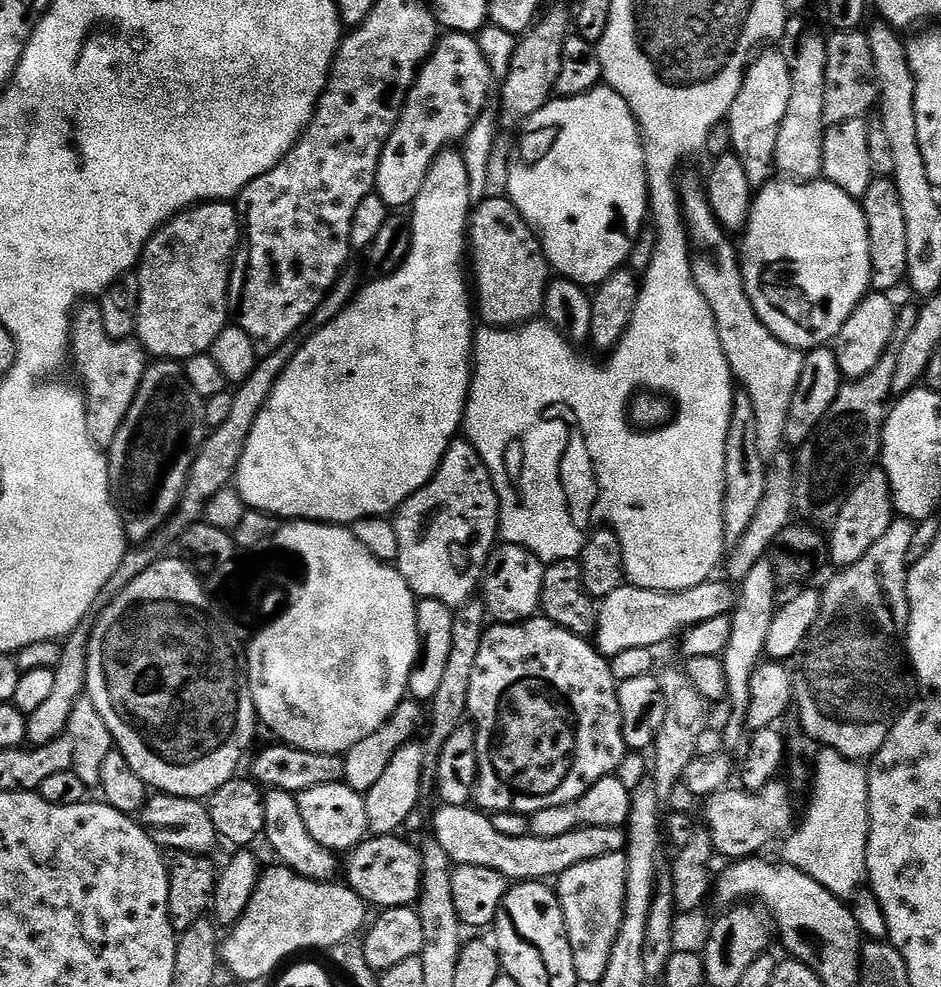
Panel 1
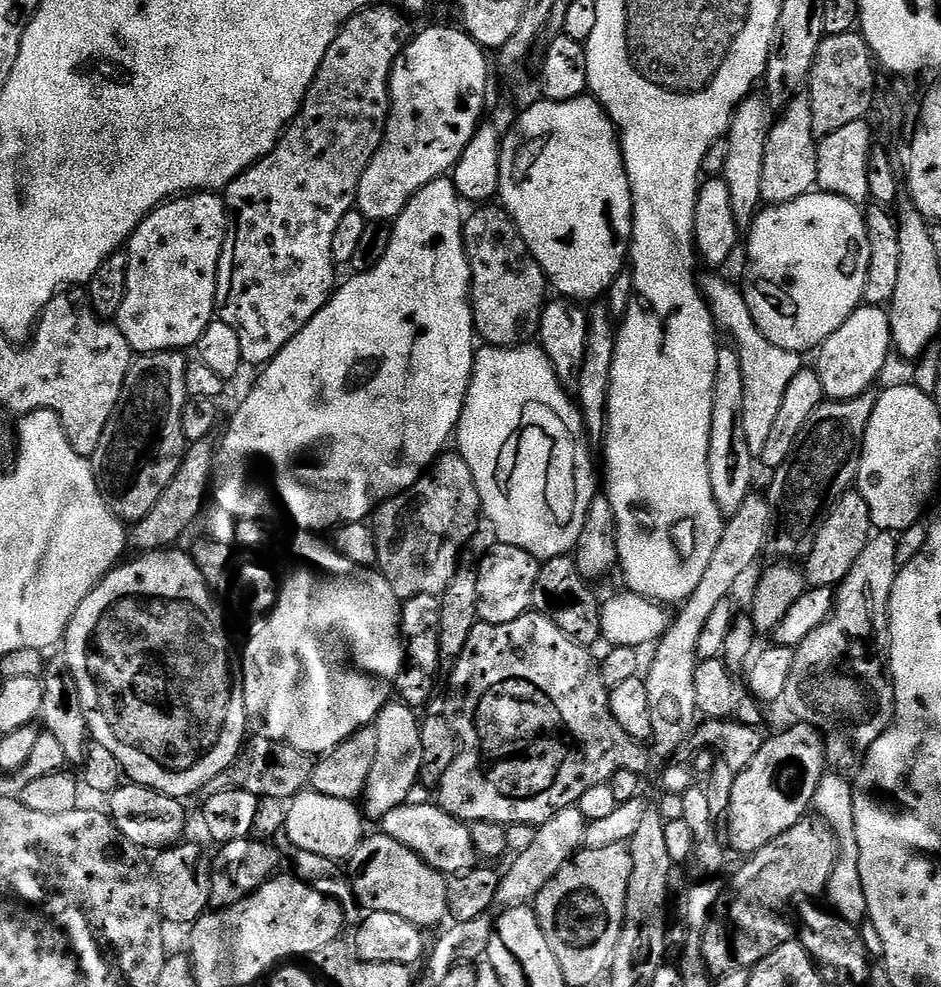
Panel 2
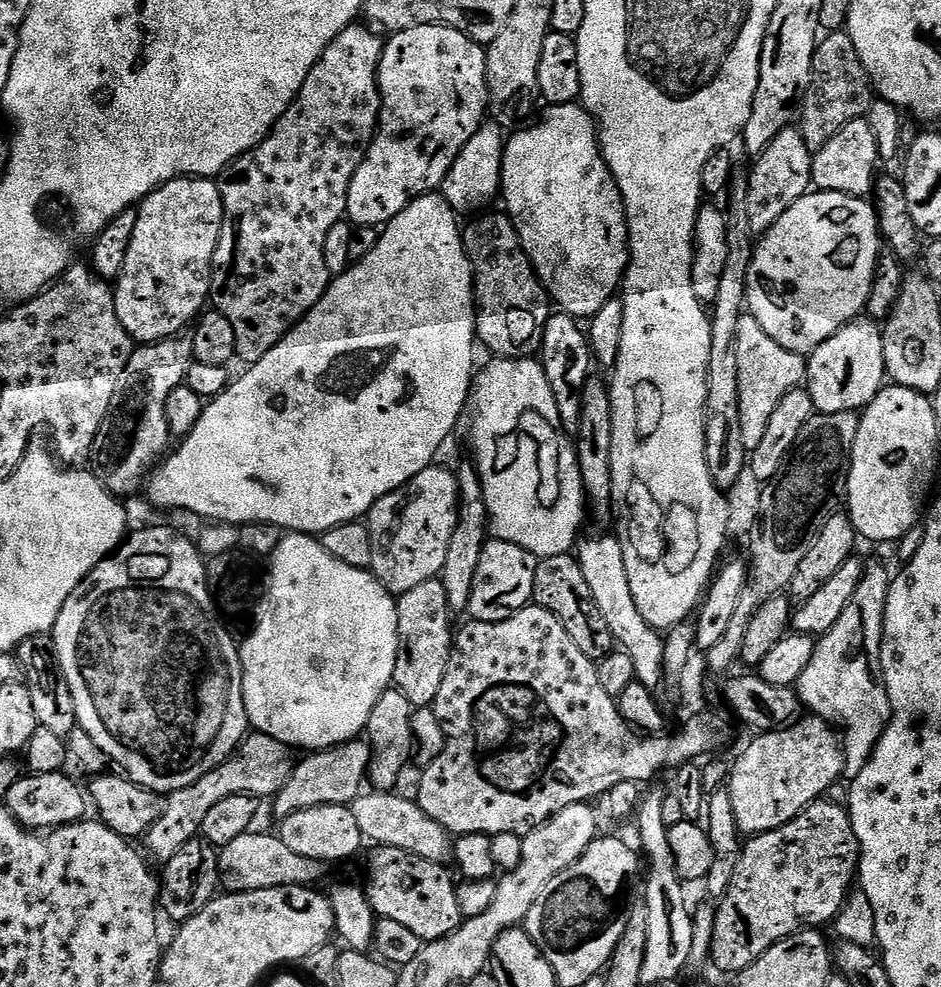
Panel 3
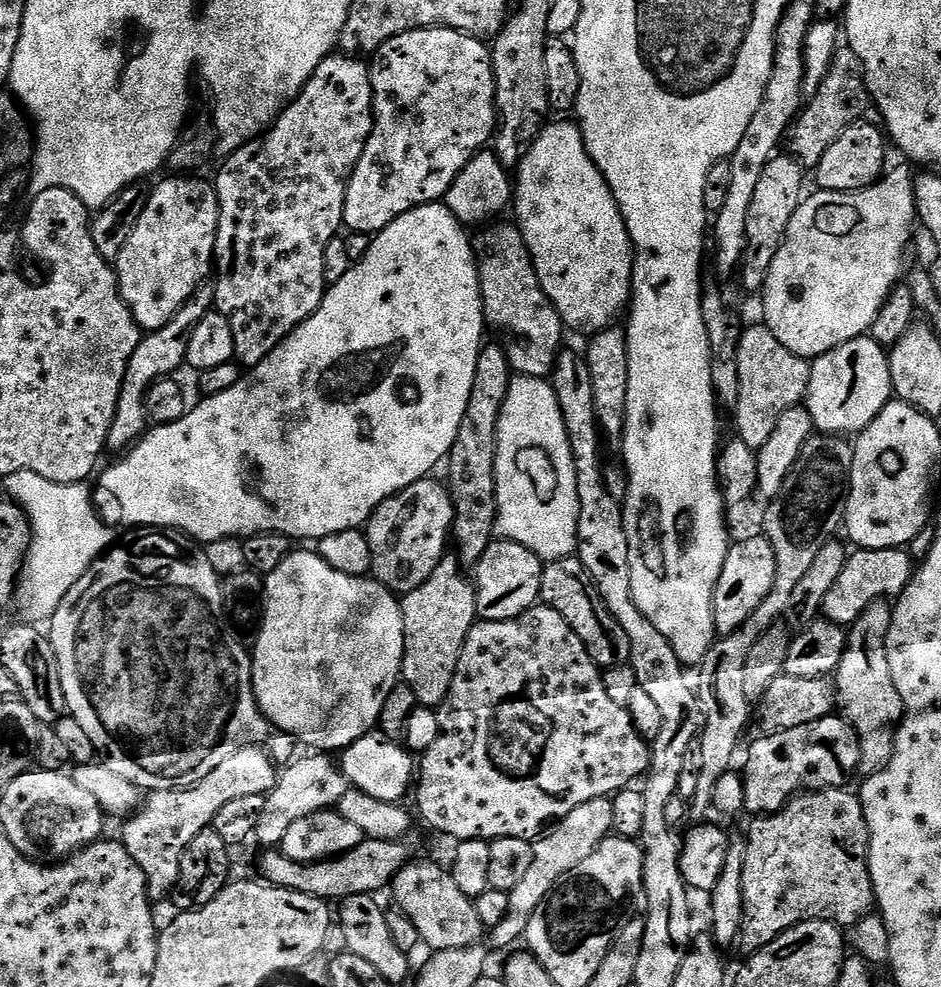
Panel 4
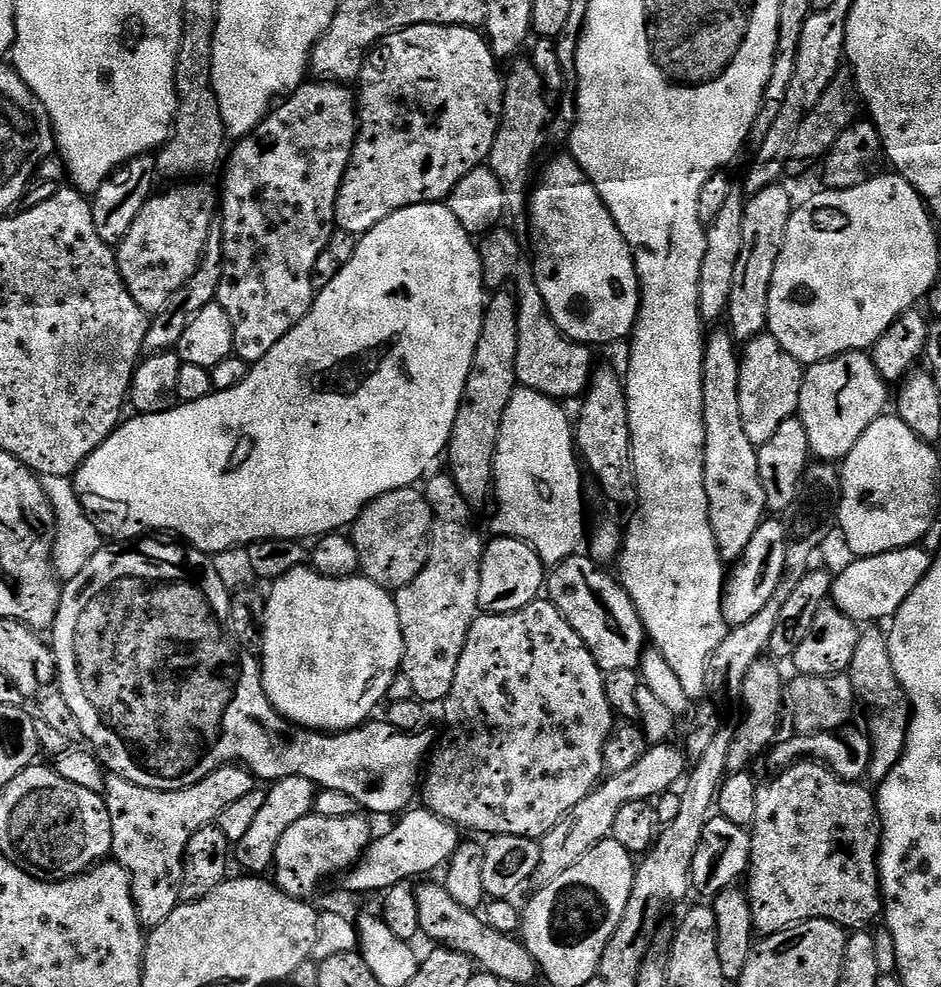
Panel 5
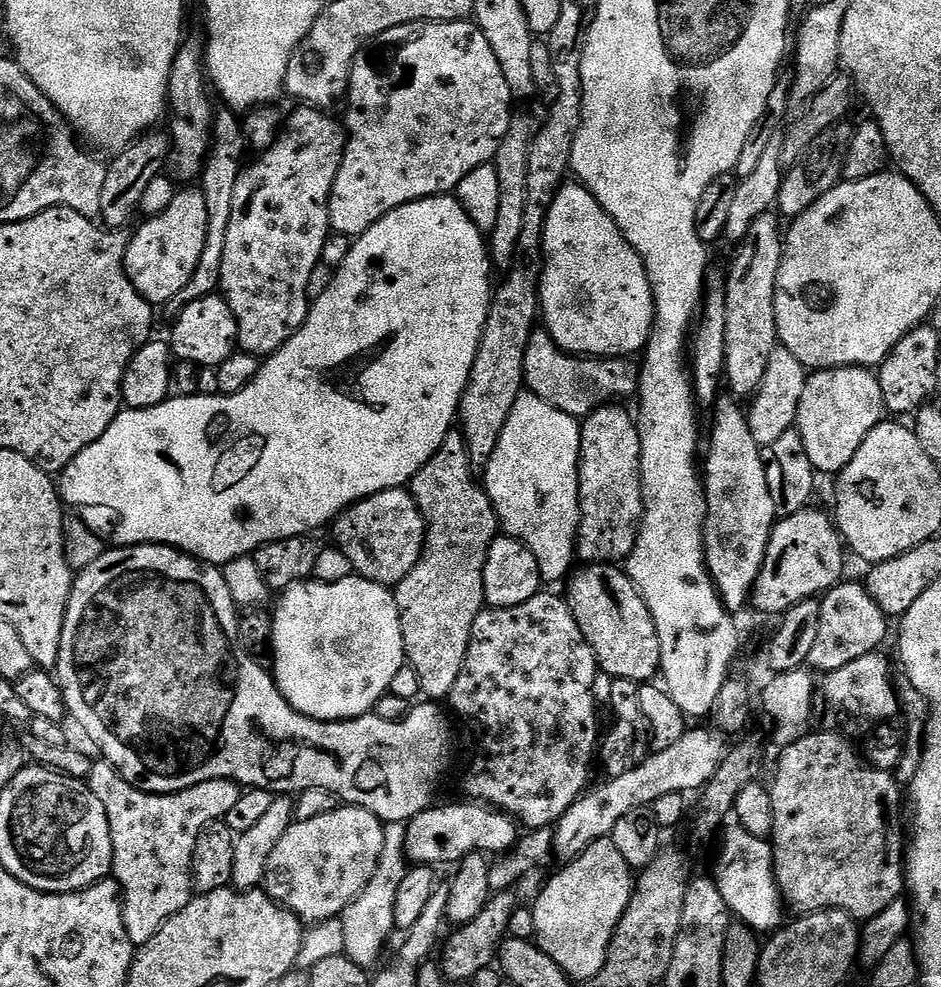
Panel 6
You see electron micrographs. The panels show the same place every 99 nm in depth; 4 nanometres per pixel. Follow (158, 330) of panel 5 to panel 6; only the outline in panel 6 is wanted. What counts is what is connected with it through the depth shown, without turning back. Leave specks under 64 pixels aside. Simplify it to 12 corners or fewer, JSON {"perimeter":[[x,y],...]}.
{"perimeter":[[237,113],[212,121],[198,181],[208,233],[198,270],[166,306],[172,318],[222,278],[234,186],[250,145]]}

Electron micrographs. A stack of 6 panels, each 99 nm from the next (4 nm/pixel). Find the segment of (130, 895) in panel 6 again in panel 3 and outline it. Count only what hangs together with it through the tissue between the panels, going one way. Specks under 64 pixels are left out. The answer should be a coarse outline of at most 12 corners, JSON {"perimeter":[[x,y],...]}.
{"perimeter":[[249,735],[198,782],[171,793],[146,833],[160,862],[201,835],[222,798],[276,797],[289,745]]}

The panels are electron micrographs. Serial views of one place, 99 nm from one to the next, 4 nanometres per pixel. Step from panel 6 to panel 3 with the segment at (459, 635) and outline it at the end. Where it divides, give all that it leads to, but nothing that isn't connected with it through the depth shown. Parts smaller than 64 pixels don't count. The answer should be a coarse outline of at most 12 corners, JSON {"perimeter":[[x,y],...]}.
{"perimeter":[[442,580],[399,593],[392,683],[435,705],[454,651]]}

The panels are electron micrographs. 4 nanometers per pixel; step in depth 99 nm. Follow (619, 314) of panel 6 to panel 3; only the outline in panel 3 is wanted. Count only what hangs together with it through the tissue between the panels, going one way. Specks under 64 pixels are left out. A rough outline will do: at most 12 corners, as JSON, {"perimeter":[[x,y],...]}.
{"perimeter":[[579,103],[504,145],[507,215],[551,303],[591,318],[628,210]]}

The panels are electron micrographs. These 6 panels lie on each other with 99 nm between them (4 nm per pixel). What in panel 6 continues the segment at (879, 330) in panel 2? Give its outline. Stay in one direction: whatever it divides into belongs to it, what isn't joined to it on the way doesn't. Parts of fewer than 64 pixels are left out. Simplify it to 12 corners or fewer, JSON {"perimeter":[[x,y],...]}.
{"perimeter":[[816,370],[795,431],[838,474],[885,419],[868,370]]}

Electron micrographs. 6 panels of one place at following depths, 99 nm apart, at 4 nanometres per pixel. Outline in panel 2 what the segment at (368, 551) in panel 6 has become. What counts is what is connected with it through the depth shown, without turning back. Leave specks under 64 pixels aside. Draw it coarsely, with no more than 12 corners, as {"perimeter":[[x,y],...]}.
{"perimeter":[[445,451],[374,513],[397,600],[441,597],[482,520]]}

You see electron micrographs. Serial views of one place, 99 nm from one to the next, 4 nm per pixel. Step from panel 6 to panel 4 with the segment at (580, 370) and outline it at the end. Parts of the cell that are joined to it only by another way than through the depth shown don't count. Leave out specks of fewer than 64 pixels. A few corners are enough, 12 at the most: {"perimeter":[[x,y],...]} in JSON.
{"perimeter":[[524,235],[474,236],[487,327],[517,376],[551,377],[566,329]]}

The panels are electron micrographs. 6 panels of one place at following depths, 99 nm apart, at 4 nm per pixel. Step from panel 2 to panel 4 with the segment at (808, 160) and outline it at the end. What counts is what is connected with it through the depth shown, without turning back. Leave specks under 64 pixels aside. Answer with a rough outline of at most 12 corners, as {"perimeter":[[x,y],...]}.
{"perimeter":[[773,156],[746,214],[738,280],[764,287],[790,218],[805,169]]}

